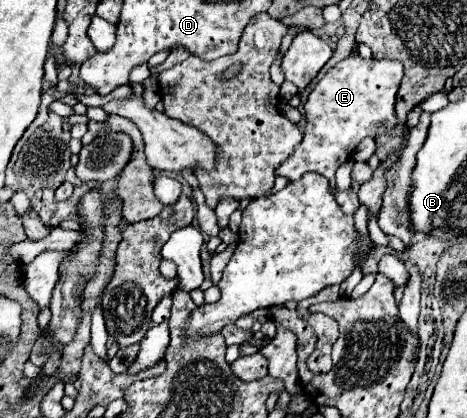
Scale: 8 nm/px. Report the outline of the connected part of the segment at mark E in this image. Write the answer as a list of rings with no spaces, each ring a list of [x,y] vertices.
[[[352,52],[342,62],[338,62],[310,92],[306,110],[306,130],[296,152],[280,164],[276,174],[290,180],[298,180],[304,172],[320,172],[328,180],[342,162],[356,150],[356,146],[366,138],[376,138],[378,134],[390,134],[396,128],[396,94],[402,80],[402,64],[394,60],[362,58]]]

